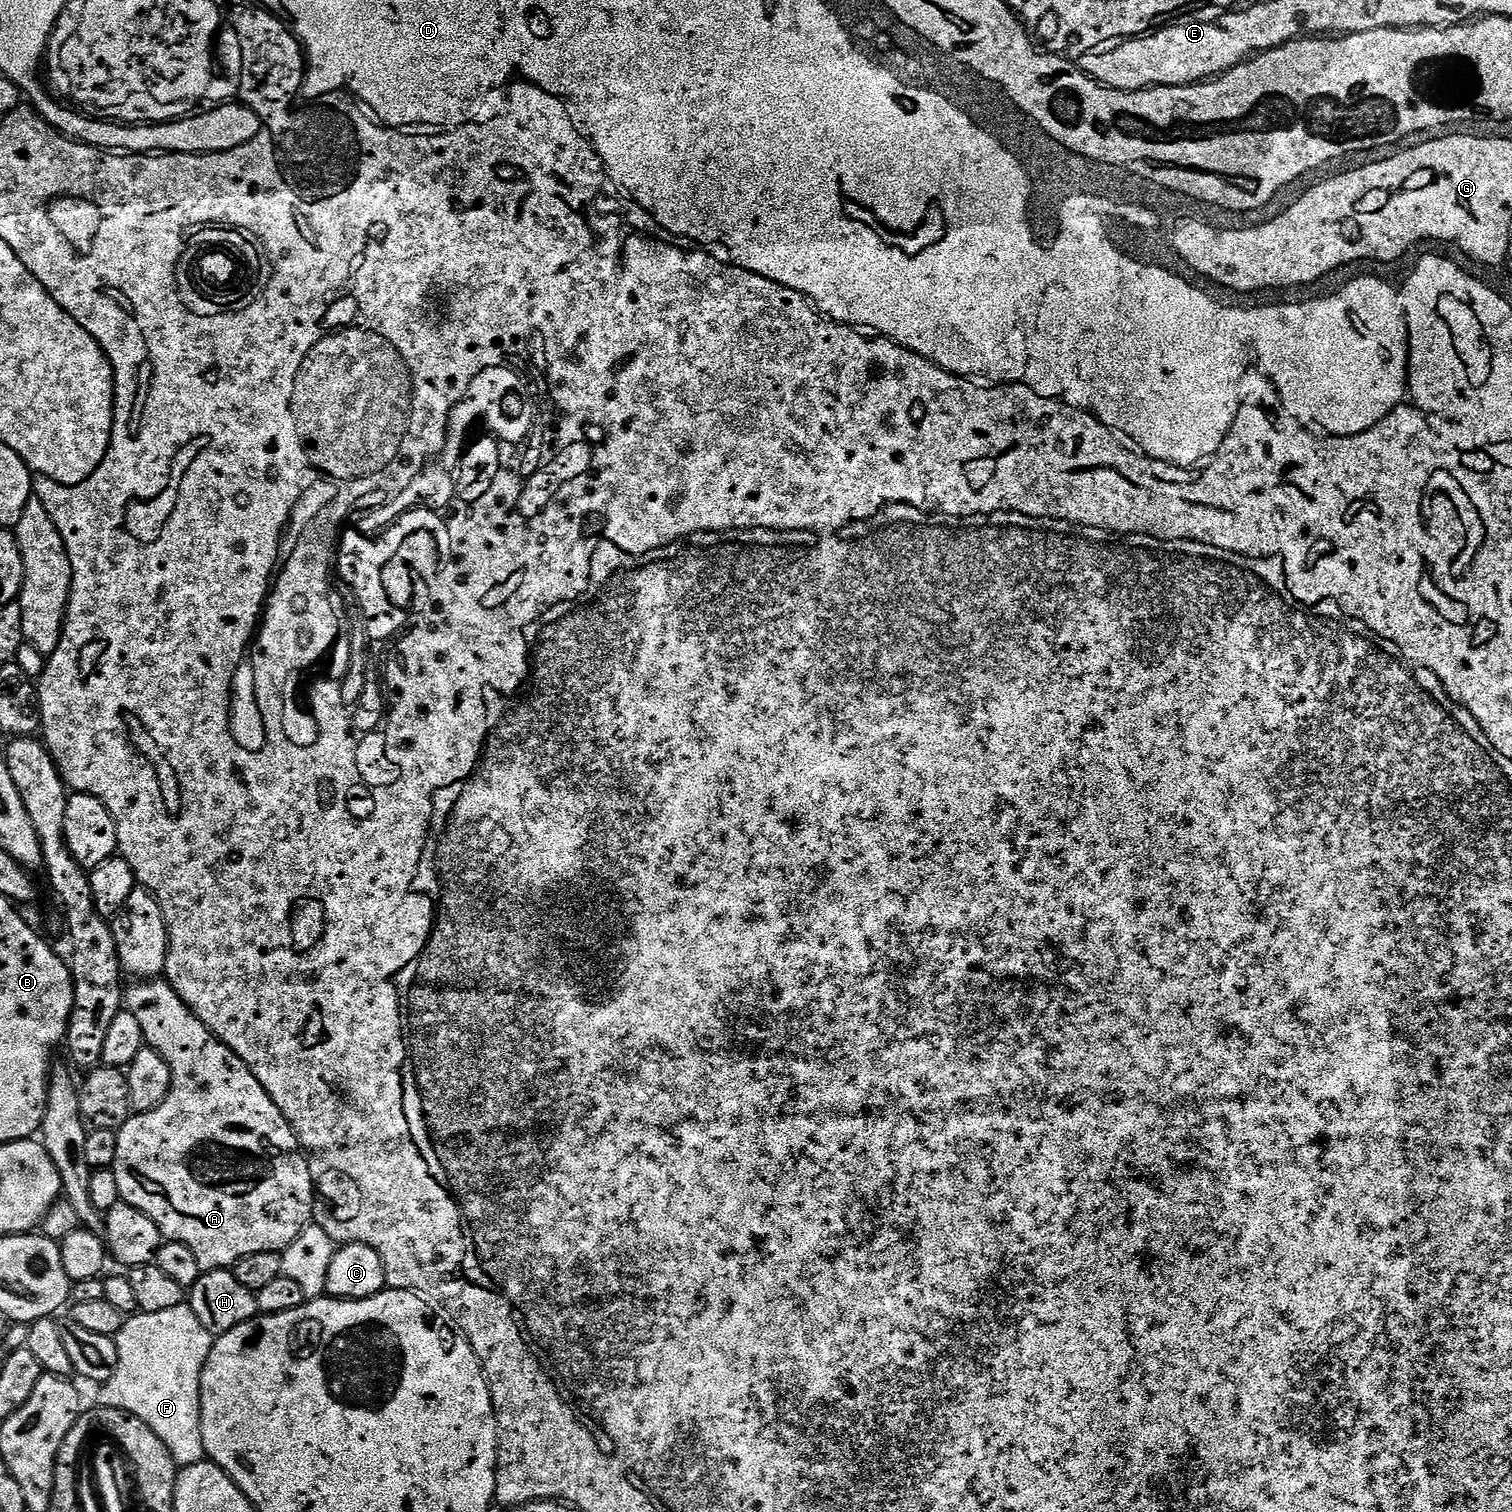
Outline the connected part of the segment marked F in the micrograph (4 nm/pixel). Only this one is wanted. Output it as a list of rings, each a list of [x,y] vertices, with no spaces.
[[[183,1303],[174,1306],[174,1310],[158,1310],[158,1314],[137,1311],[135,1314],[129,1315],[125,1319],[122,1330],[114,1339],[118,1350],[118,1366],[112,1377],[99,1389],[99,1403],[105,1408],[117,1408],[142,1418],[142,1422],[146,1422],[146,1426],[150,1426],[150,1430],[154,1430],[154,1434],[158,1434],[158,1438],[162,1438],[162,1442],[166,1442],[166,1450],[170,1450],[170,1454],[175,1458],[180,1468],[197,1464],[198,1461],[205,1459],[206,1453],[202,1442],[202,1426],[200,1425],[200,1375],[206,1366],[206,1358],[210,1358],[214,1334],[210,1330],[206,1330],[206,1326],[202,1326],[202,1322],[198,1322],[198,1314],[194,1314],[192,1307],[187,1303]]]

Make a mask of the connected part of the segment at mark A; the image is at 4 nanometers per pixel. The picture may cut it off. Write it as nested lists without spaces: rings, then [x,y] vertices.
[[[153,978],[132,982],[130,986],[127,985],[123,1007],[130,1014],[134,1014],[134,1018],[138,1018],[138,1026],[142,1026],[145,1045],[153,1048],[158,1054],[162,1054],[162,1058],[170,1066],[172,1089],[168,1091],[166,1098],[157,1108],[129,1116],[128,1121],[117,1131],[118,1154],[114,1158],[111,1169],[114,1178],[118,1178],[121,1201],[142,1210],[142,1214],[149,1216],[158,1226],[161,1237],[165,1241],[173,1240],[174,1242],[182,1242],[182,1246],[190,1246],[194,1258],[198,1258],[198,1266],[204,1272],[213,1272],[215,1268],[231,1269],[242,1258],[246,1258],[246,1254],[283,1253],[302,1234],[314,1216],[312,1175],[308,1169],[308,1158],[304,1155],[294,1130],[288,1125],[286,1118],[278,1110],[278,1106],[274,1106],[274,1102],[270,1098],[270,1094],[266,1094],[262,1082],[258,1082],[258,1078],[254,1078],[254,1074],[248,1069],[246,1062],[242,1062],[242,1058],[238,1058],[238,1054],[234,1054],[234,1050],[230,1050],[222,1043],[184,1005],[182,998],[178,998],[178,994],[172,989],[172,985],[168,983],[167,979]]]

